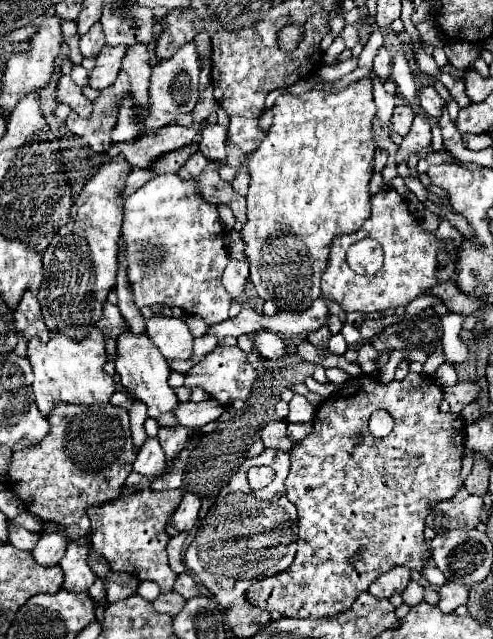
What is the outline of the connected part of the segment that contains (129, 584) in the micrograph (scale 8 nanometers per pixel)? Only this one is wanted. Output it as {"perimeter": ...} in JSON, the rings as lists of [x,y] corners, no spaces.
{"perimeter":[[[91,551],[89,555],[89,563],[93,565],[95,573],[99,577],[103,577],[105,585],[107,585],[107,601],[109,603],[117,603],[121,599],[127,599],[129,595],[135,595],[137,593],[137,587],[139,587],[139,581],[133,577],[133,575],[127,575],[127,573],[115,573],[107,561],[97,561],[99,555]]]}

